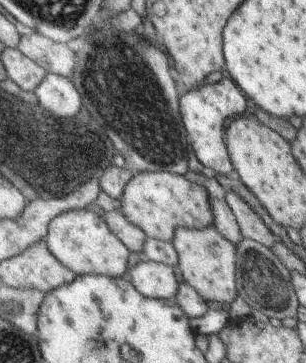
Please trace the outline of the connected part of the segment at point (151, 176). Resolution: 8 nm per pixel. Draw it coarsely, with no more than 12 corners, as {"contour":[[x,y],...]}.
{"contour":[[168,170],[134,174],[119,203],[148,238],[214,223],[205,188]]}

